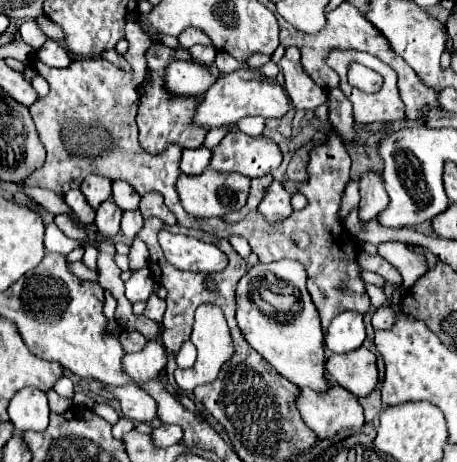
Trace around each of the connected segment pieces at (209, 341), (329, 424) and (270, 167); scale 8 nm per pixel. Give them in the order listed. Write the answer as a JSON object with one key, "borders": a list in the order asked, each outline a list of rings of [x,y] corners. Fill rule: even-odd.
{"borders":[[[[200,304],[194,316],[194,330],[192,330],[192,342],[198,348],[198,358],[196,364],[188,370],[176,370],[174,372],[174,380],[178,384],[178,388],[182,392],[192,392],[198,384],[206,384],[206,382],[214,382],[224,366],[224,362],[228,362],[228,358],[232,358],[234,354],[234,346],[230,340],[230,330],[228,324],[224,320],[222,310],[216,304]]],[[[332,380],[328,382],[330,386],[326,394],[316,394],[314,390],[300,388],[296,398],[302,420],[320,438],[332,436],[344,428],[360,428],[364,424],[362,406],[356,396],[352,396],[352,392],[344,390],[340,384]]],[[[234,130],[212,150],[210,168],[216,172],[238,172],[248,178],[260,178],[274,172],[280,162],[282,154],[276,142],[266,136],[246,136]]]]}

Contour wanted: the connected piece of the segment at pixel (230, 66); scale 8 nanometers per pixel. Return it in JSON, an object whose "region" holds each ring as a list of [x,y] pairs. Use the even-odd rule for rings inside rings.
{"region":[[[220,51],[217,53],[215,58],[215,65],[222,72],[230,73],[237,69],[250,69],[249,66],[235,66],[235,58],[233,58],[227,52]]]}

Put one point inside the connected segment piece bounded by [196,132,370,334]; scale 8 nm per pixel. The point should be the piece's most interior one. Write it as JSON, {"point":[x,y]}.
{"point":[315,237]}

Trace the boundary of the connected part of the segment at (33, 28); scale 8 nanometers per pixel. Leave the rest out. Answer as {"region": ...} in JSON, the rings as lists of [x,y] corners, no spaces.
{"region":[[[26,20],[26,22],[20,26],[20,36],[22,36],[22,40],[24,40],[28,46],[32,46],[32,48],[36,48],[36,50],[46,42],[46,36],[40,32],[40,28],[36,26],[34,20]]]}

